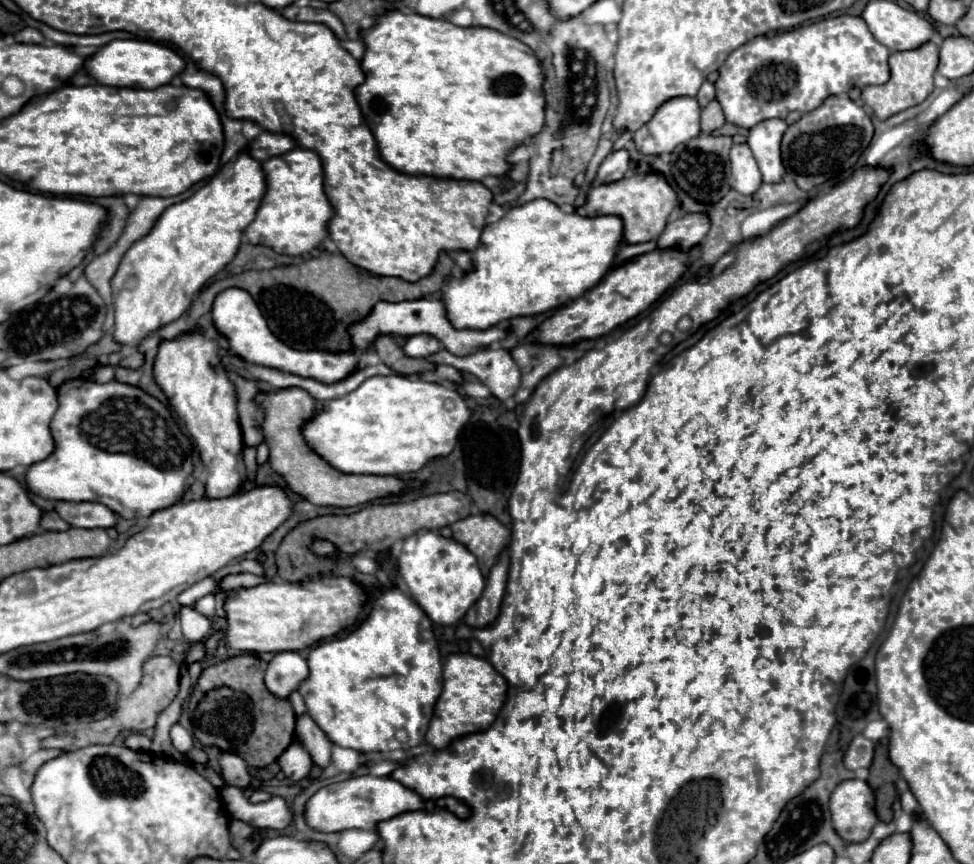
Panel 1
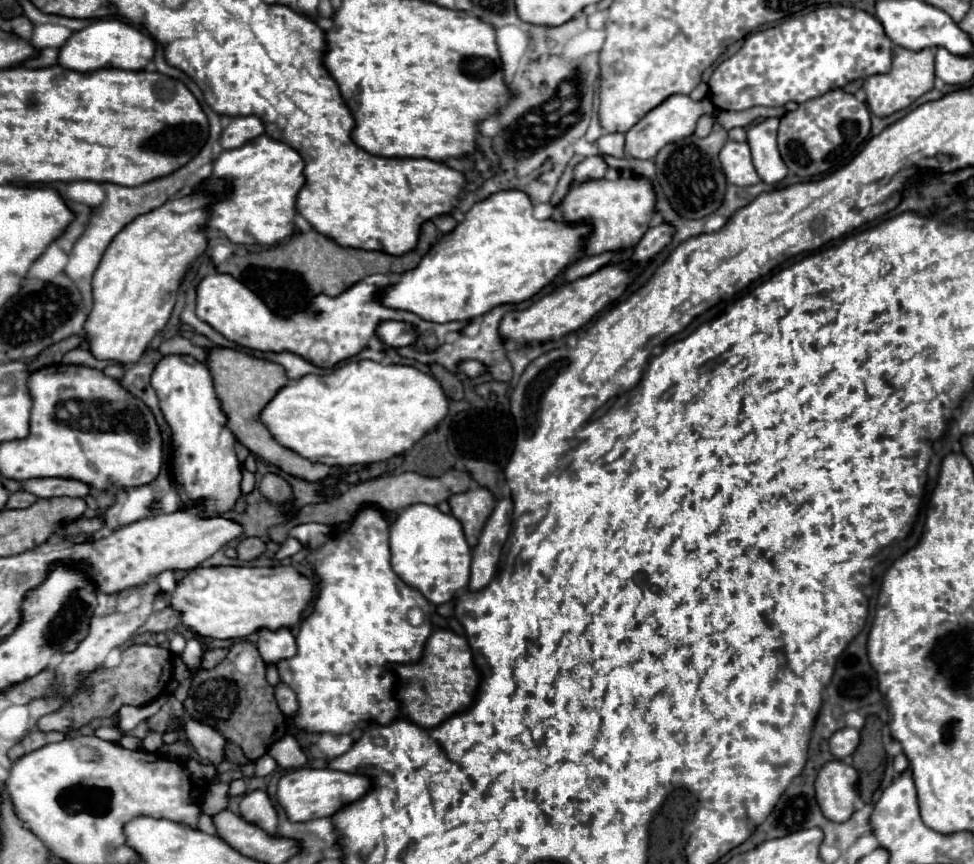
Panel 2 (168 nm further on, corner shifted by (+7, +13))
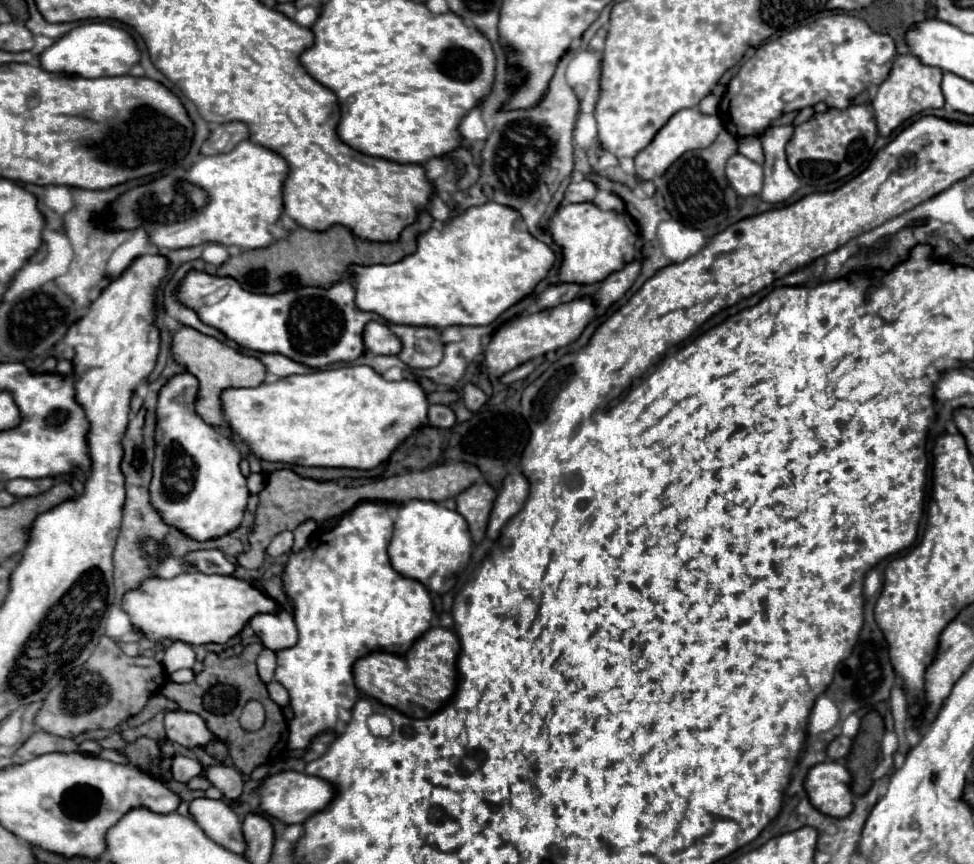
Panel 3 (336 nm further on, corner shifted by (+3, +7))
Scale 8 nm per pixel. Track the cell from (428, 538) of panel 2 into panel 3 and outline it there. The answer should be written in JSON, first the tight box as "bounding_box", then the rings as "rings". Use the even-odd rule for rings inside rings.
{"bounding_box":[389,500,471,594],"rings":[[[409,500],[399,504],[389,544],[389,558],[397,572],[421,580],[431,592],[445,594],[455,586],[457,574],[469,564],[471,534],[465,518],[457,510],[449,510],[431,500]]]}

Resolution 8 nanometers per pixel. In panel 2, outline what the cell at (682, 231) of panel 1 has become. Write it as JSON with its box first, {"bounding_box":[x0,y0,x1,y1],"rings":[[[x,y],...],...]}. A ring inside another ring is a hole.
{"bounding_box":[631,222,675,262],"rings":[[[667,222],[649,228],[643,234],[643,238],[639,240],[639,244],[635,246],[635,252],[633,252],[631,258],[635,262],[647,262],[647,260],[651,260],[655,254],[659,254],[671,242],[673,232],[675,232],[675,228],[671,224],[667,224]]]}

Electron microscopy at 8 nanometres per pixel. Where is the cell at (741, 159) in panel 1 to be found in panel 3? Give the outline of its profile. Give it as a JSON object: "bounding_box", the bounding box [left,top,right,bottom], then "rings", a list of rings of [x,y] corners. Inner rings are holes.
{"bounding_box":[727,154,763,196],"rings":[[[737,154],[729,158],[727,180],[739,196],[757,196],[763,188],[763,168],[757,162],[751,162],[749,158]]]}

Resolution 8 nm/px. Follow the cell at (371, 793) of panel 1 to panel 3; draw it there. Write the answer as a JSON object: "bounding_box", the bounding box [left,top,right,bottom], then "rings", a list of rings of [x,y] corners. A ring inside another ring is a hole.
{"bounding_box":[255,770,333,824],"rings":[[[285,770],[285,772],[277,772],[273,776],[267,776],[257,788],[255,794],[259,794],[259,808],[285,822],[285,824],[301,824],[305,822],[313,812],[321,812],[321,808],[325,808],[325,804],[329,804],[329,796],[333,796],[333,788],[329,788],[329,784],[325,784],[325,780],[315,778],[315,776],[305,776],[303,772],[295,772],[295,770]]]}

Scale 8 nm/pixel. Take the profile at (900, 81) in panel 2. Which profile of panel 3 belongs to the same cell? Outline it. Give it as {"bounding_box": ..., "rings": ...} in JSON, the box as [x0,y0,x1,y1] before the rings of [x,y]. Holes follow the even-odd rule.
{"bounding_box":[873,54,945,136],"rings":[[[899,54],[893,60],[893,68],[889,72],[889,78],[879,84],[879,90],[873,98],[873,110],[877,120],[877,130],[881,136],[889,136],[897,126],[901,126],[905,120],[913,118],[915,114],[929,110],[929,108],[943,108],[945,98],[941,94],[941,78],[943,72],[933,66],[925,66],[917,56],[913,54]]]}

